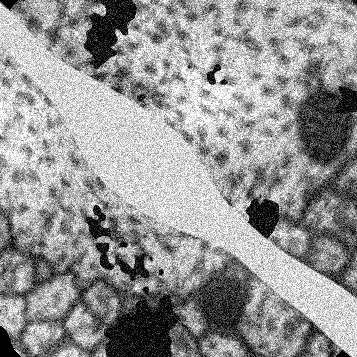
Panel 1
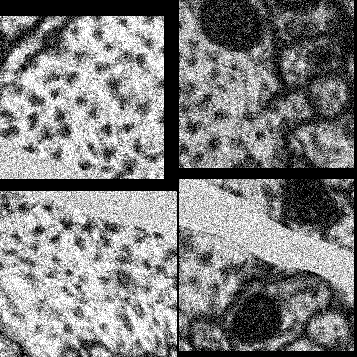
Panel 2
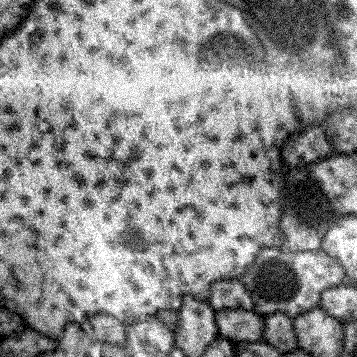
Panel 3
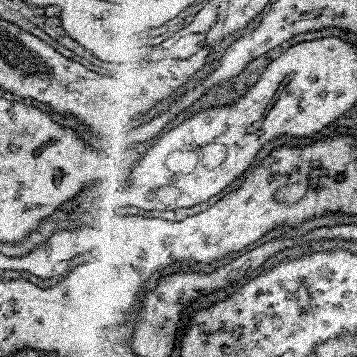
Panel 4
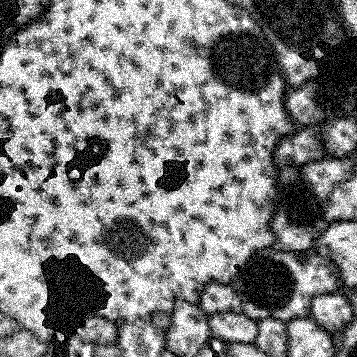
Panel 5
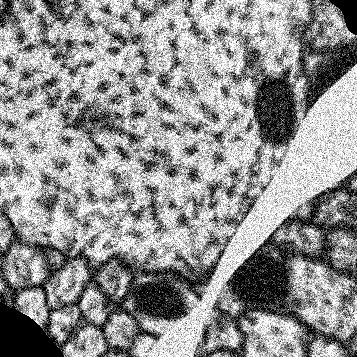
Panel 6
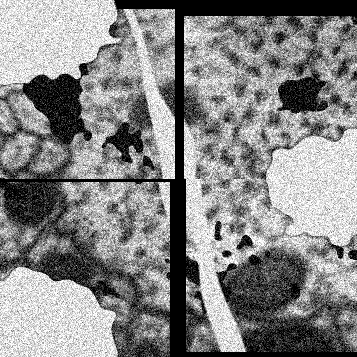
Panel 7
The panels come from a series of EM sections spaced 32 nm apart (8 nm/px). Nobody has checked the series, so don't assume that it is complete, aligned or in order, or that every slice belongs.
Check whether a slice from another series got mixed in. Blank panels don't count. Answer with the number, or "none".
4

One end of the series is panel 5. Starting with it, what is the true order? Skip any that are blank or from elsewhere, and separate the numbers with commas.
5, 7, 3, 2, 1, 6

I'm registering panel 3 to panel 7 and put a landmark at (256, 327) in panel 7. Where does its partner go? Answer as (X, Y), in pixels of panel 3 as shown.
(268, 44)

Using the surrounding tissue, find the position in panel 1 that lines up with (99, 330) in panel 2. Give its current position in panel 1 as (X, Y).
(17, 207)

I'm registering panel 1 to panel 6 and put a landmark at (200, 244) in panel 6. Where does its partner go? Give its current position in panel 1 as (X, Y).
(184, 271)

